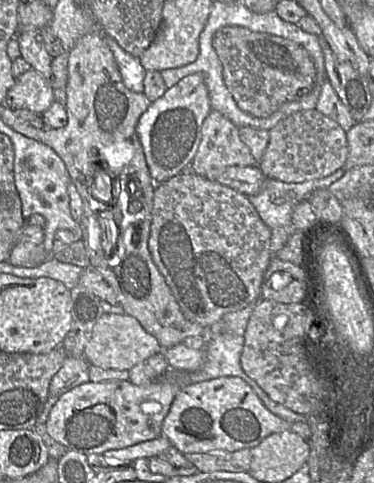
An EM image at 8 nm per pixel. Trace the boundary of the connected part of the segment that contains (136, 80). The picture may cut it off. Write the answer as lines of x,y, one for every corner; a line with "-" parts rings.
106,37
106,42
113,52
125,86
131,91
142,93
144,90
143,81
147,71
141,65
140,58
125,52
112,38

